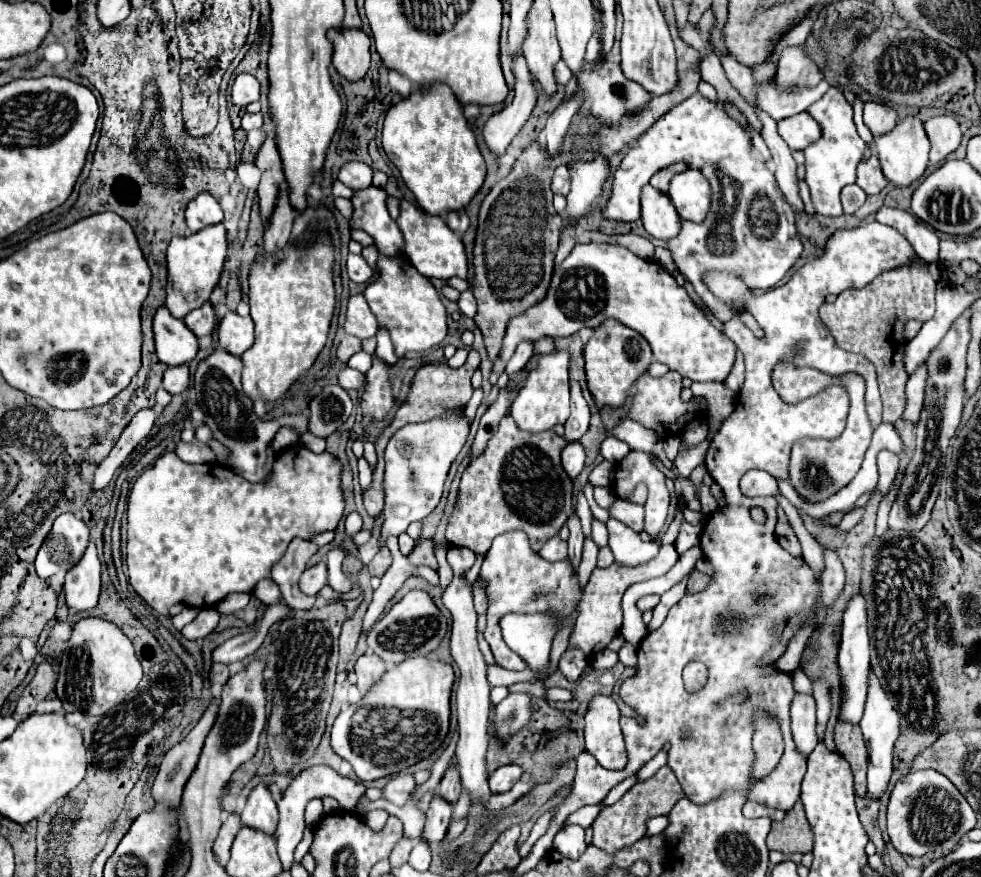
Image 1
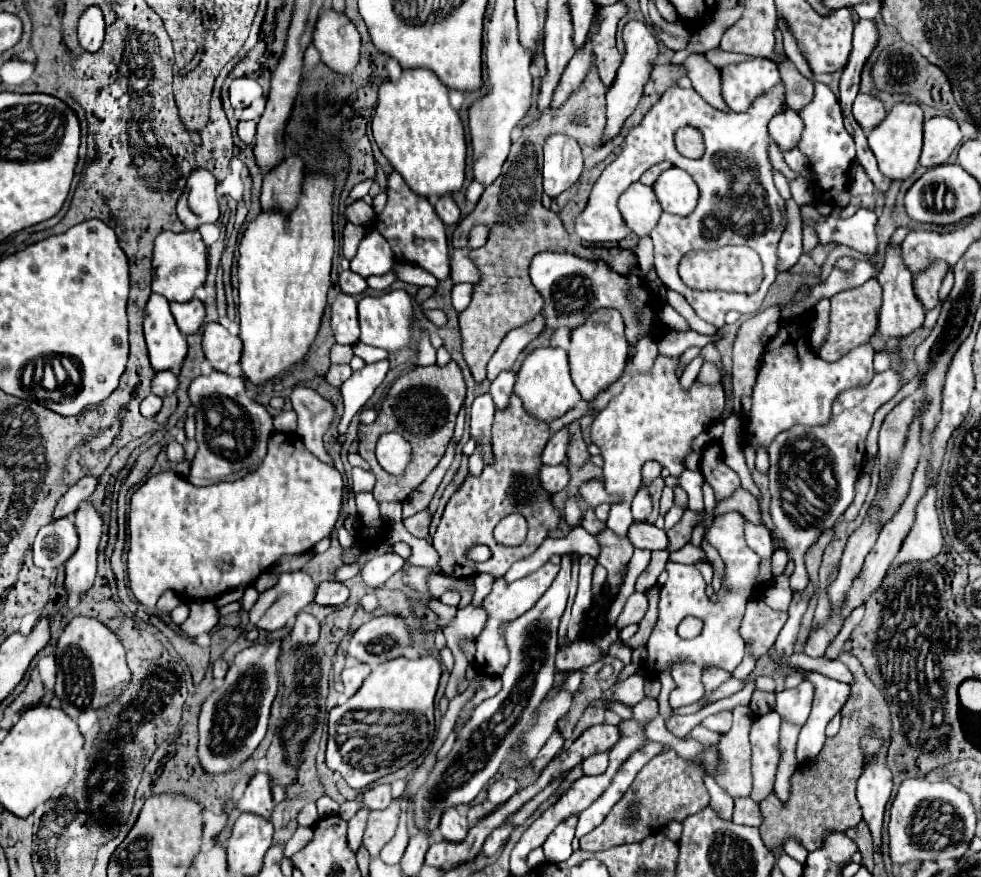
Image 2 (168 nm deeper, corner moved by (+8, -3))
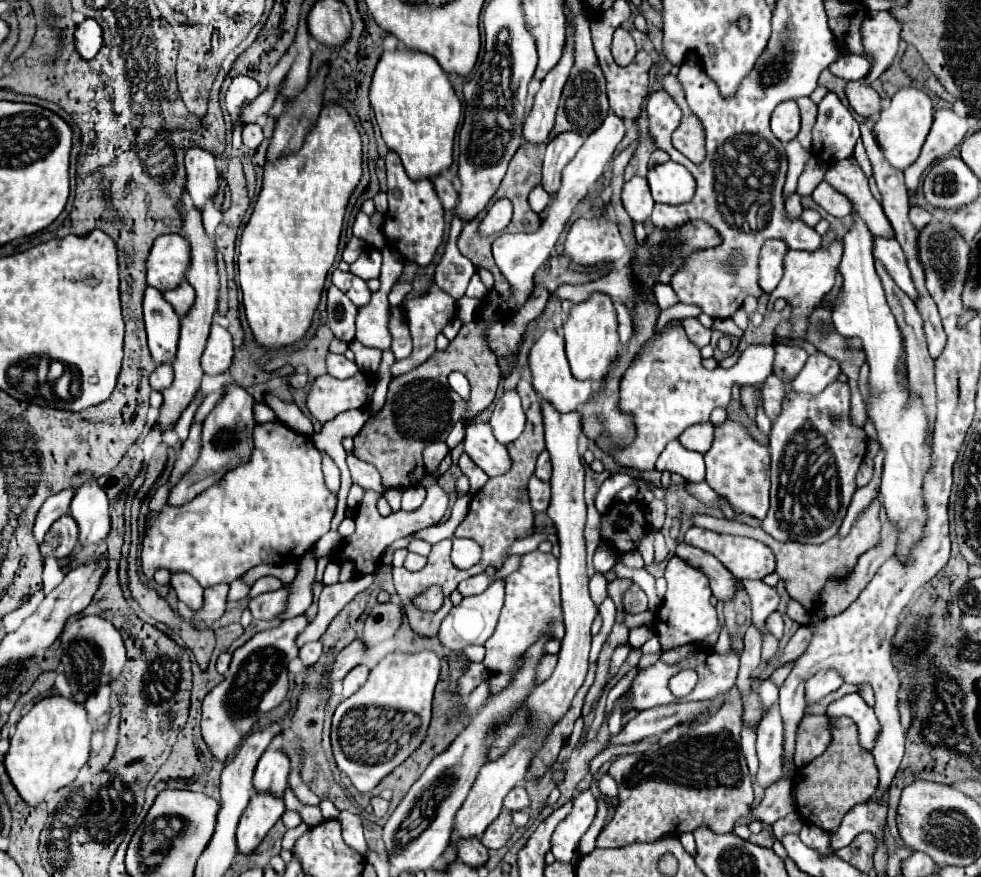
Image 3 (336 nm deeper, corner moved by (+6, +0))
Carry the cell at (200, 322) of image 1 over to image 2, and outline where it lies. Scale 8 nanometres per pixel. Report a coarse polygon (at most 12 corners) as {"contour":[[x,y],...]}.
{"contour":[[170,304],[184,336],[196,334],[204,322],[204,304]]}

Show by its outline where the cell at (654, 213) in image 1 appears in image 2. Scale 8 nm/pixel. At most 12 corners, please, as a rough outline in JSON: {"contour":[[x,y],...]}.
{"contour":[[634,182],[618,208],[636,236],[658,226],[662,208],[654,190]]}

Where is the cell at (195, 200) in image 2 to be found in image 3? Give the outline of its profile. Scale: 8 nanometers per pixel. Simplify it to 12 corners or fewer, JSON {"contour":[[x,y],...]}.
{"contour":[[202,147],[186,151],[186,191],[204,209],[218,191],[214,155]]}

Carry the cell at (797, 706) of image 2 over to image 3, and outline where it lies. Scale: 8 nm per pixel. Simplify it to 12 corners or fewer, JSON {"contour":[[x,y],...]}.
{"contour":[[834,669],[818,671],[806,683],[806,703],[836,691],[844,679]]}

